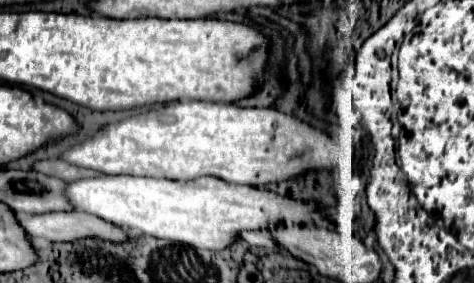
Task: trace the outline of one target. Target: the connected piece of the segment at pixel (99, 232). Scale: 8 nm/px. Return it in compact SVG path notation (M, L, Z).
M81 210L21 216L19 222L31 238L39 236L51 242L85 240L89 236L97 240L131 240L131 236L123 228L117 228L115 224L109 224L99 216L91 216Z

